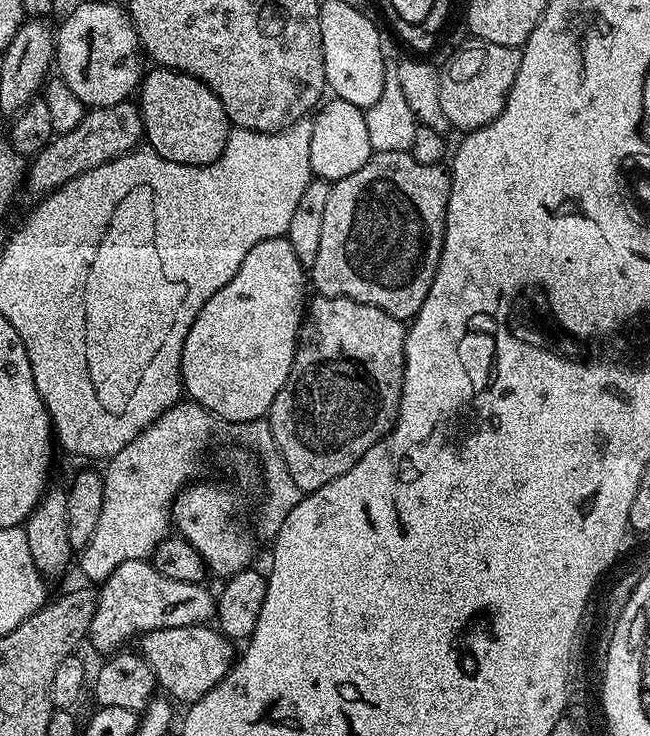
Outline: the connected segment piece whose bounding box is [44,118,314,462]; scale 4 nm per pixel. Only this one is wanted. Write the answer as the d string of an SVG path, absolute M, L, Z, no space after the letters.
M305 118L294 122L289 128L280 132L255 132L245 128L233 127L228 134L224 152L213 164L179 164L173 160L161 160L152 168L150 186L154 198L154 246L158 250L158 258L162 262L162 270L174 282L182 285L184 297L182 306L178 306L178 314L174 318L174 326L166 342L158 349L152 364L146 369L146 399L134 402L128 408L128 416L104 416L100 408L84 408L84 404L64 404L64 400L48 400L48 417L52 419L55 439L72 456L85 456L88 460L107 462L112 459L122 446L129 444L146 426L150 426L166 410L181 403L184 383L180 377L182 362L182 346L198 310L238 274L238 266L246 259L246 254L258 242L266 242L270 238L287 237L290 218L306 186L314 178L310 166L310 134L312 120Z

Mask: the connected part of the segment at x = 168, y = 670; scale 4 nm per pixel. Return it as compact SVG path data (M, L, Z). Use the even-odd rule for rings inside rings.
M207 623L191 624L190 626L174 626L173 628L159 628L153 632L145 632L139 637L138 651L143 656L150 670L154 670L157 685L164 688L173 701L181 700L184 706L201 700L226 674L232 669L233 641L215 627Z

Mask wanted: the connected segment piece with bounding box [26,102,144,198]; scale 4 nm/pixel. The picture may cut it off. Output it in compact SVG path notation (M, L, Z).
M125 102L85 111L82 122L78 122L74 130L54 135L39 153L31 157L32 165L26 168L26 188L28 184L36 198L43 198L82 174L108 164L127 152L137 151L143 140L144 120L135 103Z

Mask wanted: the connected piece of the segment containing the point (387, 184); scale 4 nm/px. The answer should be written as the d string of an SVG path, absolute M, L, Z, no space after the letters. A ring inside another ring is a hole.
M373 152L372 157L354 174L335 181L330 190L330 199L326 201L326 211L322 217L322 239L318 245L318 258L310 266L310 284L321 296L345 296L354 302L366 302L370 306L378 306L386 310L394 318L408 322L418 314L422 302L426 302L426 294L430 294L430 286L434 282L434 274L438 270L440 255L444 249L444 229L446 228L446 210L452 189L452 177L443 172L440 164L423 164L414 159L411 152Z

